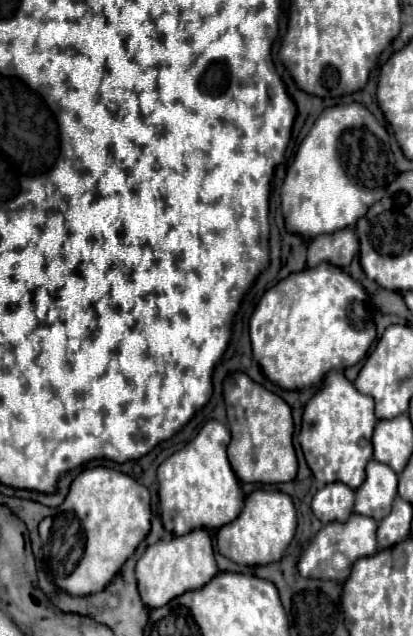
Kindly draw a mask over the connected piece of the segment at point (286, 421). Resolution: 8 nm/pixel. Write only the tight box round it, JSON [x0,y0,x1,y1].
[223,373,297,483]

